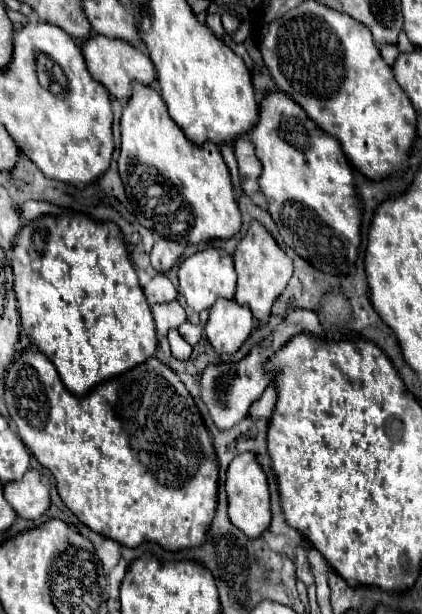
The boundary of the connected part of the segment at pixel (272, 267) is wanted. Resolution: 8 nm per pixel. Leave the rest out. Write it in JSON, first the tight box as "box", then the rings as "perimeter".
{"box":[233,222,293,324],"perimeter":[[[251,222],[247,236],[239,242],[233,258],[235,258],[235,272],[239,276],[235,302],[241,306],[249,306],[255,322],[265,324],[269,320],[273,302],[277,300],[277,296],[283,292],[289,278],[293,276],[293,264],[289,256],[277,246],[273,236],[259,222]]]}

